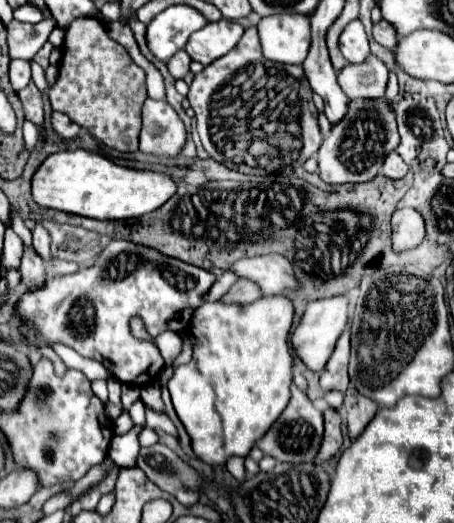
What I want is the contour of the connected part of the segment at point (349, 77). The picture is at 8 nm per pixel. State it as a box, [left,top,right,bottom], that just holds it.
[338,54,388,100]

